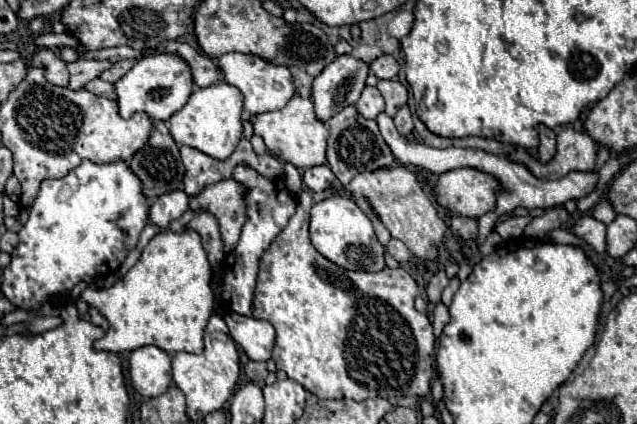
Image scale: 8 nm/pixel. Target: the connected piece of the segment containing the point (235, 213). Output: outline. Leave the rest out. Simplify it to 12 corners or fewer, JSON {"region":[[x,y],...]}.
{"region":[[222,180],[190,198],[220,224],[224,252],[234,250],[244,224],[244,188]]}

